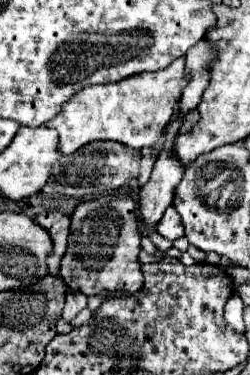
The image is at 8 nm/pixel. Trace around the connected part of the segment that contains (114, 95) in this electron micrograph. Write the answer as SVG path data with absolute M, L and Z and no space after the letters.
M180 57L168 69L156 73L138 73L118 81L116 85L92 85L76 93L68 103L62 105L62 113L46 123L60 135L60 151L68 155L96 139L120 141L132 149L154 147L162 135L162 129L172 119L174 105L178 103L184 81L188 79L184 65L186 59Z

